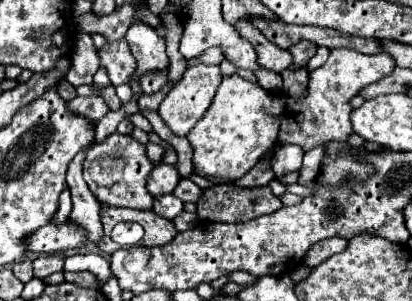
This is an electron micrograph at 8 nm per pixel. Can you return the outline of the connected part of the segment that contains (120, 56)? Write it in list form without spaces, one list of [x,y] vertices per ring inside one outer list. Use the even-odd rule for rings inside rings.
[[[118,40],[114,44],[104,44],[100,50],[100,64],[108,70],[112,84],[117,87],[128,84],[134,74],[134,56],[126,44],[126,40]]]

